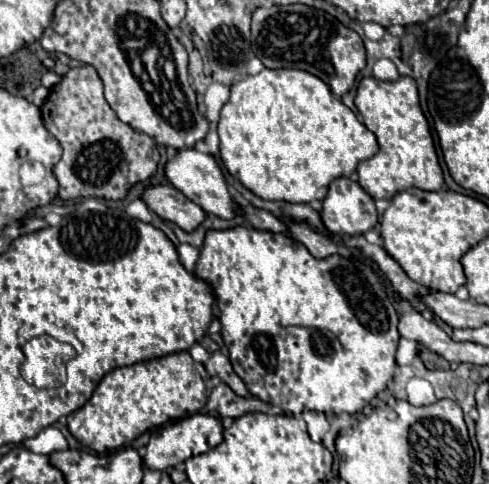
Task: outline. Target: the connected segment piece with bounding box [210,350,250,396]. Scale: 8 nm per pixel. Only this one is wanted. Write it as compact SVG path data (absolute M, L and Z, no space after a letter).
M212 352L212 356L210 356L210 362L214 364L214 372L216 372L216 376L224 382L224 384L228 384L238 396L250 396L248 394L248 390L246 390L246 384L234 374L234 370L232 370L232 364L230 364L230 360L222 354L222 352Z

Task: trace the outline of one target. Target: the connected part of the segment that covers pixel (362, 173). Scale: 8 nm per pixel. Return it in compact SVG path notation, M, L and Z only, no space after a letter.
M408 76L396 82L362 78L356 88L354 104L362 114L364 126L376 136L378 152L358 164L358 184L374 198L390 200L396 192L416 186L420 190L440 190L444 184L428 122L418 102L416 82Z

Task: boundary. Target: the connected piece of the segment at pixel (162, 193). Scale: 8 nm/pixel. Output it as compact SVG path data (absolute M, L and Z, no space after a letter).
M152 186L142 198L162 220L178 224L184 232L194 232L206 220L206 212L174 186Z

